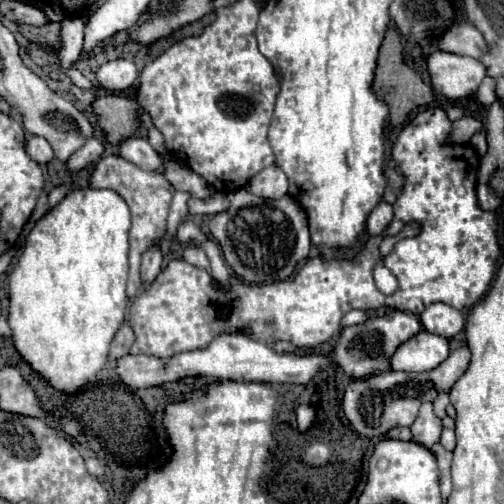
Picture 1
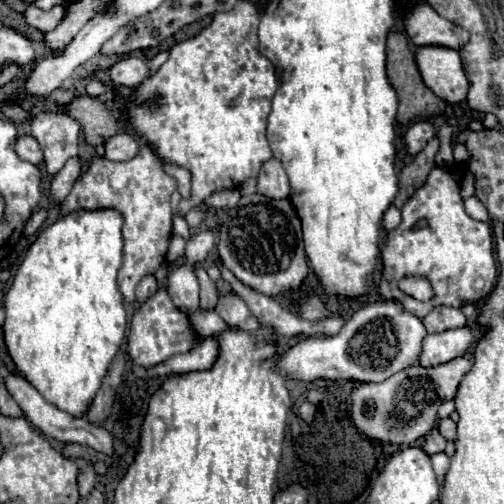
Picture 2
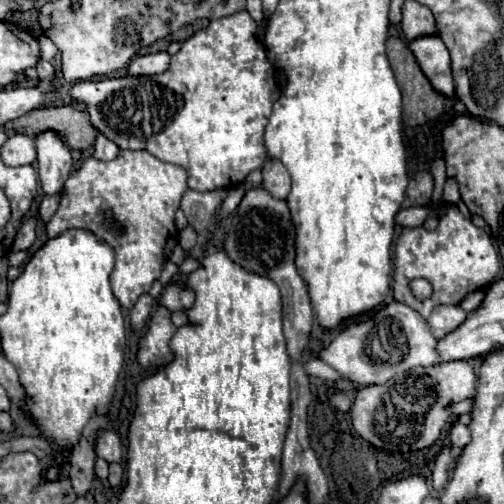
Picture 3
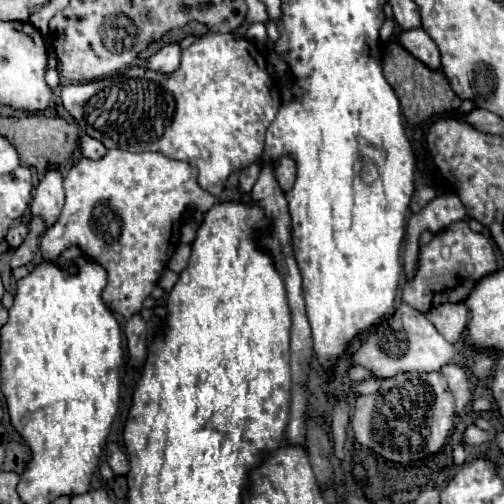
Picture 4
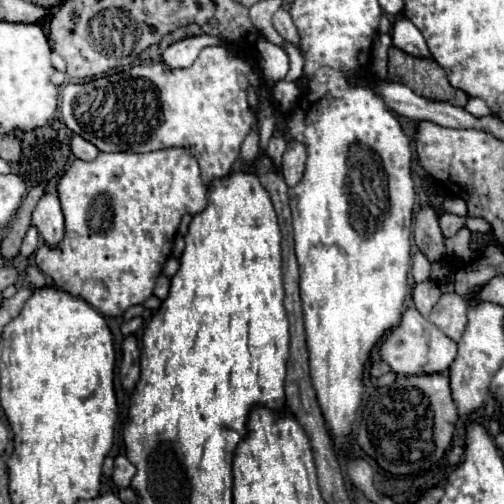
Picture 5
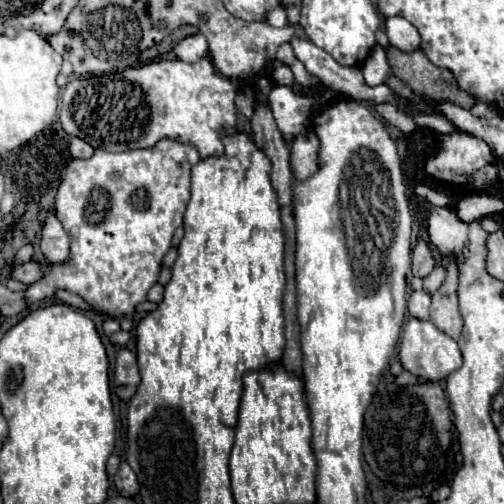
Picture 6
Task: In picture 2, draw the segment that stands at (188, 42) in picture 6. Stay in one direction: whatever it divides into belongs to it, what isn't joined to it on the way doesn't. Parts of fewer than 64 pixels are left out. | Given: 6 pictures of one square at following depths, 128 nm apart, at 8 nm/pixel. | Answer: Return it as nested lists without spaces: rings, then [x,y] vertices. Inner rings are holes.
[[[124,58],[120,62],[116,62],[112,68],[110,68],[110,78],[114,84],[118,86],[130,86],[130,88],[136,88],[138,84],[144,82],[148,70],[146,70],[146,64],[140,60],[140,58]]]

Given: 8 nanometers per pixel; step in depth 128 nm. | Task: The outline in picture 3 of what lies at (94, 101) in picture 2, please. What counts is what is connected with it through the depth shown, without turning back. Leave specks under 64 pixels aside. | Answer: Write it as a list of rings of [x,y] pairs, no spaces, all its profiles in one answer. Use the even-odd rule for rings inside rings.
[[[60,106],[60,108],[36,108],[18,120],[12,120],[4,126],[6,130],[16,130],[20,134],[36,136],[44,132],[44,128],[56,128],[56,132],[64,132],[64,140],[72,150],[86,150],[94,146],[96,128],[90,124],[90,116],[86,110],[76,106]]]

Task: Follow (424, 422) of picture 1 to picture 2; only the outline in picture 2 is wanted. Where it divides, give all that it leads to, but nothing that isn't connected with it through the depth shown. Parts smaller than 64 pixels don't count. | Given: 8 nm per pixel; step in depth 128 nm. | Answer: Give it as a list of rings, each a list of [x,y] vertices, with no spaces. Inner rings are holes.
[[[438,424],[432,426],[432,430],[422,438],[420,444],[424,444],[424,452],[426,452],[426,454],[436,454],[436,452],[442,452],[442,450],[444,450],[446,440],[444,440],[444,436],[438,432]]]

